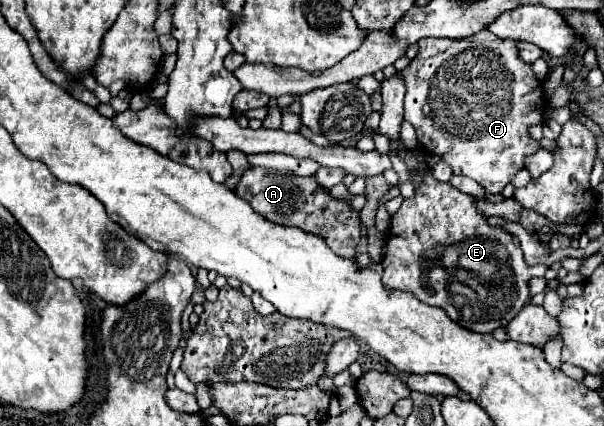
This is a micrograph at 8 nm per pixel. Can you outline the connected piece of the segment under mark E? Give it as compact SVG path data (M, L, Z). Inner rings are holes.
M428 168L416 196L392 214L388 238L382 260L384 286L412 292L418 300L442 308L456 324L482 334L512 322L528 298L528 280L546 272L546 266L528 266L508 232L488 226L468 194L434 180Z

